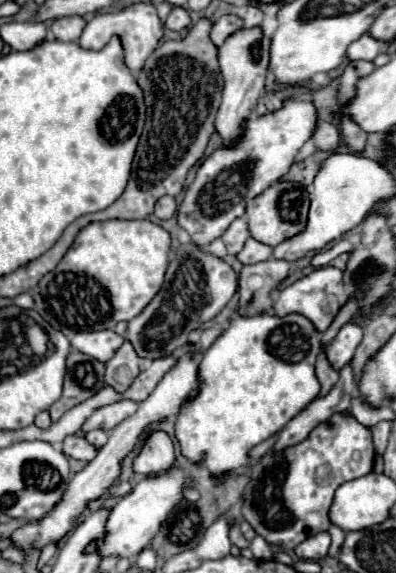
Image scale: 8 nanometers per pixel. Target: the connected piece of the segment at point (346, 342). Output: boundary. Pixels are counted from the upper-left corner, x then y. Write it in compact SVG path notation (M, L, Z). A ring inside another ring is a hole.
M356 322L344 324L326 350L330 364L336 370L340 370L344 364L348 364L354 358L354 352L360 342L362 342L362 326Z

